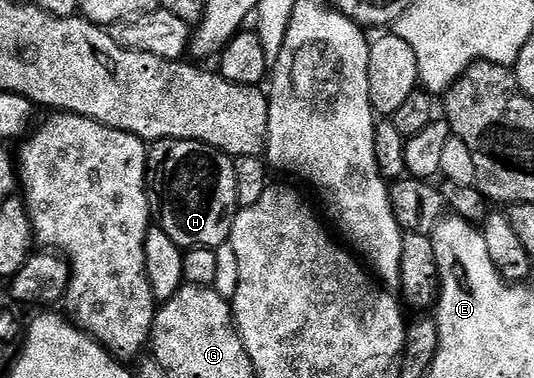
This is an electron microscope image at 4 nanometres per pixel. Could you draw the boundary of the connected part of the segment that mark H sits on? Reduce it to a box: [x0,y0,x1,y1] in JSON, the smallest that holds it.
[148,139,237,249]

